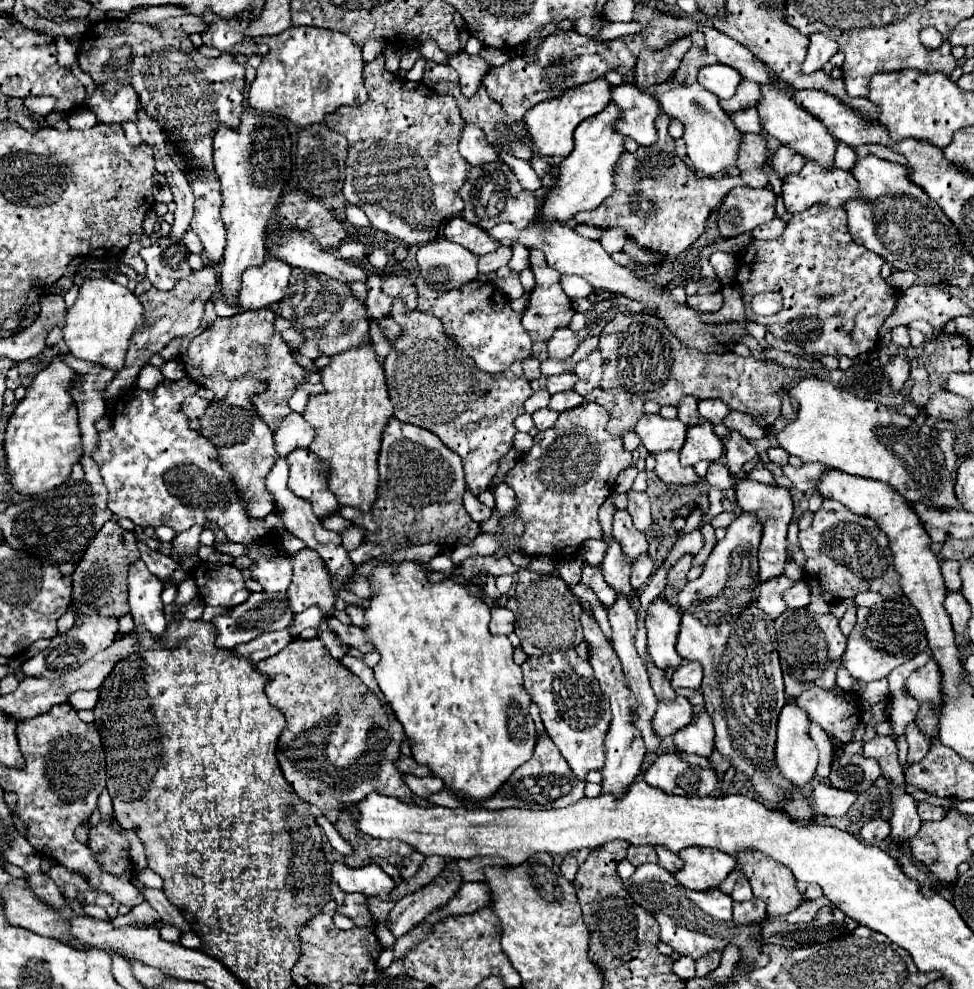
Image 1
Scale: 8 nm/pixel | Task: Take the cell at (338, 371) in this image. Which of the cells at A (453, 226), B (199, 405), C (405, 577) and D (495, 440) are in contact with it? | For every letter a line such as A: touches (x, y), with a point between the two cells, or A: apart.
A: apart
B: apart
C: apart
D: touches (387, 389)

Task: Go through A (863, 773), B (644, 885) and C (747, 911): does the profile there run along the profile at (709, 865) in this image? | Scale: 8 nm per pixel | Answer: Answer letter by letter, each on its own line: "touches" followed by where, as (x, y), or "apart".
A: apart
B: touches (692, 889)
C: apart

